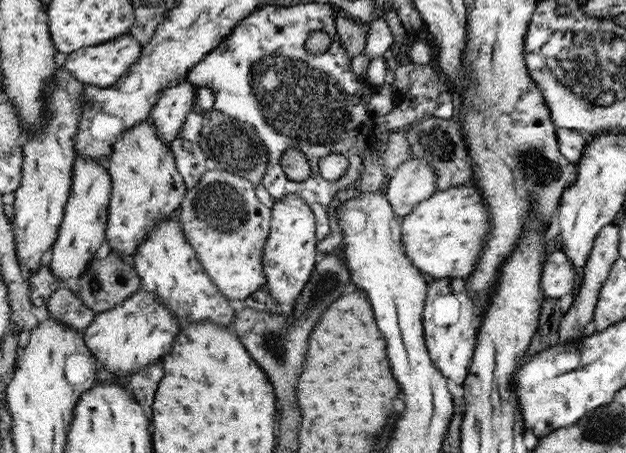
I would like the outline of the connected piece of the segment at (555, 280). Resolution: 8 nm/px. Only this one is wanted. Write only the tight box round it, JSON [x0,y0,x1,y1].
[540,250,576,298]

